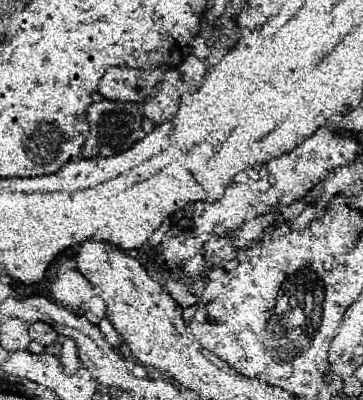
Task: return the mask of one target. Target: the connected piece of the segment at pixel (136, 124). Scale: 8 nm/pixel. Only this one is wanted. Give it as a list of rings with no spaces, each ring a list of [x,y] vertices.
[[[98,100],[92,102],[88,108],[88,122],[90,122],[90,134],[84,146],[84,158],[90,156],[110,156],[124,152],[144,136],[142,132],[142,112],[138,102],[114,102],[114,100]]]

